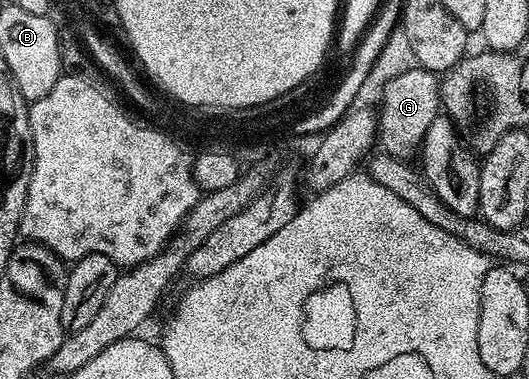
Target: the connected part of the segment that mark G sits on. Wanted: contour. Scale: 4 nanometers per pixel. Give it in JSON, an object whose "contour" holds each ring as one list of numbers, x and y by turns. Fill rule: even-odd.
{"contour":[[413,67,398,73,382,89,382,102,376,105,378,118,377,144,381,152,401,161,410,161,421,150,422,140,432,127,432,119,440,116,440,81,427,69]]}

